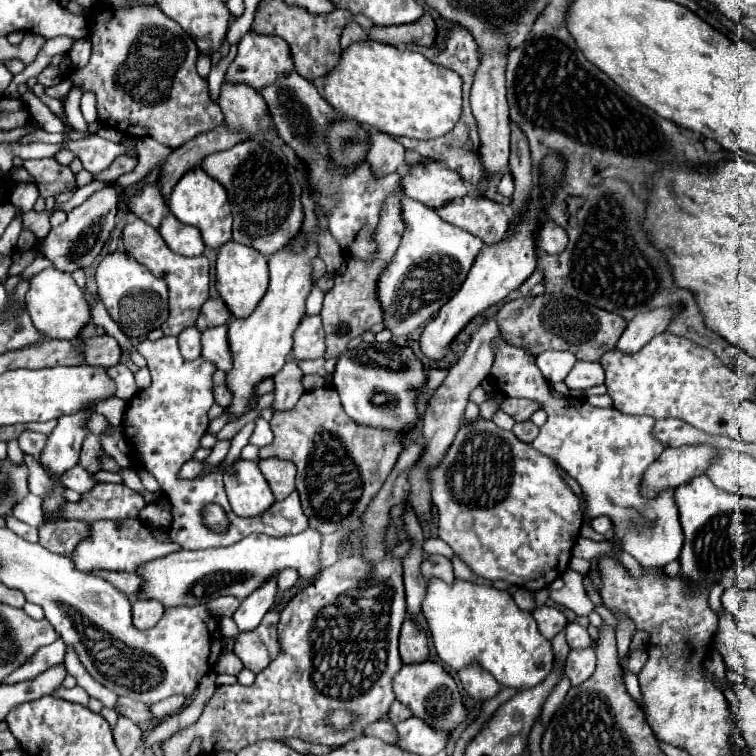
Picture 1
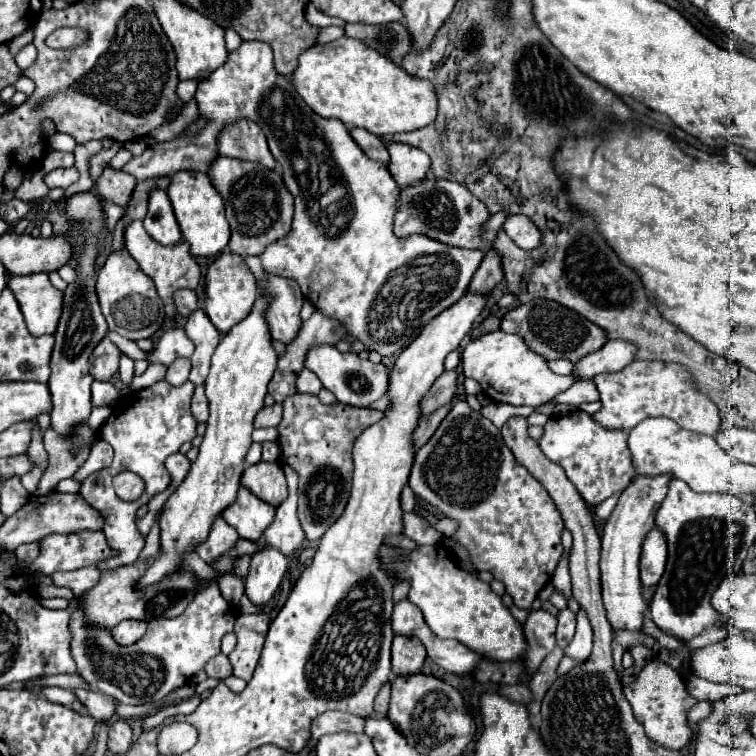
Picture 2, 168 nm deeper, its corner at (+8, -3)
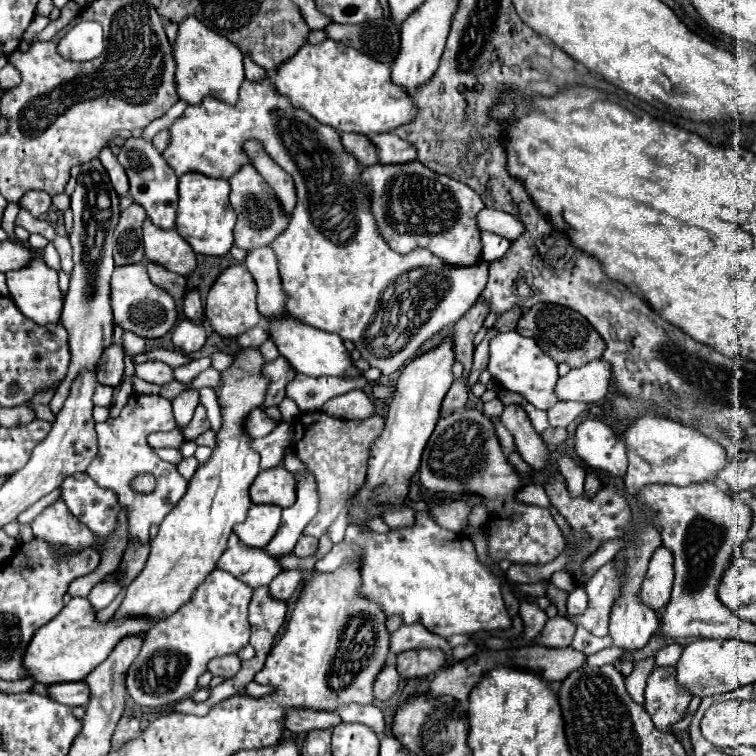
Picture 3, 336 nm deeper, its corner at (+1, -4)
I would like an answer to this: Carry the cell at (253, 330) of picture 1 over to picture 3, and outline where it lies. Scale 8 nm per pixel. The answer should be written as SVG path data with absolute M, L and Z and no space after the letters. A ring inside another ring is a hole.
M243 348L237 352L235 364L221 372L223 386L217 392L217 400L221 404L223 428L217 432L217 448L213 450L211 460L197 468L189 482L187 494L159 526L159 534L151 540L149 560L141 574L127 586L125 598L113 614L113 620L163 620L175 614L193 598L207 574L215 570L219 556L227 548L227 538L233 532L233 526L245 522L251 506L249 486L261 468L259 454L249 446L251 438L243 430L243 420L253 408L259 408L265 398L269 382L261 376L261 368L263 356L257 352L257 348Z

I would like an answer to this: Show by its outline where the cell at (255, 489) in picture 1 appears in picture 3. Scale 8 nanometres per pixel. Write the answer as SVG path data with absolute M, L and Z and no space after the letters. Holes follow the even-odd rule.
M253 504L247 520L235 526L235 534L239 540L251 548L265 548L269 540L275 536L281 522L281 508L271 504Z

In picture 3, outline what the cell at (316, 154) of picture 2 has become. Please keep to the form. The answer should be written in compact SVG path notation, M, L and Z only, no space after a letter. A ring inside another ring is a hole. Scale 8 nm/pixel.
M265 78L263 82L249 82L245 80L243 86L241 86L241 94L239 94L239 104L235 106L229 106L225 102L219 102L215 98L205 98L199 106L189 106L171 126L171 144L167 146L167 150L163 152L165 160L169 162L169 166L175 170L177 176L183 176L187 172L199 172L199 174L205 174L205 176L211 176L211 178L223 178L223 180L229 180L241 166L245 164L251 164L251 158L245 154L243 150L243 142L245 140L257 140L263 144L263 150L267 156L271 156L271 160L275 164L279 164L287 174L291 174L293 182L295 182L295 188L297 188L297 208L295 212L291 214L291 220L289 220L289 226L287 230L283 230L283 234L279 234L273 242L271 242L271 248L275 250L277 254L277 260L279 260L279 274L281 274L281 286L283 290L287 292L287 312L299 320L303 320L305 324L311 324L319 330L325 330L325 332L333 332L337 336L341 336L343 340L351 340L355 344L355 348L361 352L361 358L365 358L369 362L369 366L373 368L379 368L383 376L389 376L397 370L401 370L403 366L407 366L407 362L411 362L417 354L417 350L423 346L423 342L427 342L431 336L435 336L439 330L447 328L447 326L453 326L477 300L479 300L479 294L483 292L483 286L487 284L487 262L479 262L475 266L467 266L467 268L453 268L453 266L445 266L439 258L435 258L435 254L431 254L429 250L425 248L417 248L409 254L397 254L393 252L387 242L379 236L379 230L375 226L375 220L373 220L373 214L369 210L369 192L365 190L365 186L361 184L359 176L361 176L361 168L359 168L359 162L349 154L345 152L345 148L341 146L341 140L339 140L339 132L333 130L331 126L327 124L321 124L317 122L315 118L311 118L307 112L303 110L295 110L291 106L291 102L283 96L279 96L275 90L273 90L273 84L269 78Z

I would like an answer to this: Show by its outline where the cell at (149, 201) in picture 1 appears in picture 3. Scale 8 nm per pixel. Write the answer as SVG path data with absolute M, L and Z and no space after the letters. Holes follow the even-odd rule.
M105 146L105 148L99 152L99 160L103 162L105 170L109 172L109 176L111 176L111 184L113 184L115 192L117 192L119 196L127 194L127 192L129 192L127 174L125 174L125 170L121 168L121 164L117 162L117 158L115 158L115 154L111 152L111 148L109 148L109 146Z

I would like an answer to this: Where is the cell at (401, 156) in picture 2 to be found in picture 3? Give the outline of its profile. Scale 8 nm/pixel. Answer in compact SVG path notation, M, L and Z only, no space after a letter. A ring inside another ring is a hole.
M385 132L385 134L375 134L371 136L371 142L377 148L377 158L381 164L403 164L403 162L411 162L415 160L417 152L415 148L399 138L397 134Z

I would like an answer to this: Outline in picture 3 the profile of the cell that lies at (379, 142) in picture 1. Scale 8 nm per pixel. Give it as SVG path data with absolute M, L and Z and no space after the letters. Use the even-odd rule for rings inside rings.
M341 134L341 142L343 142L343 148L349 154L353 154L361 166L377 164L375 146L371 144L371 140L367 136L363 136L363 134Z

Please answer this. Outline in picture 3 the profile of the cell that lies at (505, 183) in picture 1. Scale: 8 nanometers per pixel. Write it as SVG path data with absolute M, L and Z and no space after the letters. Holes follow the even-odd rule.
M483 232L481 242L483 242L483 260L485 262L493 262L499 256L503 256L505 250L509 248L509 244L511 244L507 238L491 234L491 232Z

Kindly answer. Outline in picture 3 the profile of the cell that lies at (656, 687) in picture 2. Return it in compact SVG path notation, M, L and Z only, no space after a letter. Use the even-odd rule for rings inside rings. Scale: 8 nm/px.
M655 668L647 678L645 710L657 730L665 732L671 724L683 718L691 694L675 682L675 668Z

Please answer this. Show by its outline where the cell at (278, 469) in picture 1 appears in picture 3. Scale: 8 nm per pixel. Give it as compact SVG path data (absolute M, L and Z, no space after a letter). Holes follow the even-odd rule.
M271 468L259 472L249 488L253 504L275 504L287 508L295 504L295 480L285 468Z

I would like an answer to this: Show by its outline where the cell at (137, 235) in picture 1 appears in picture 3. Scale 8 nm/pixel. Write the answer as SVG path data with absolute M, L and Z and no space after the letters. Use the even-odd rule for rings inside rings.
M149 222L143 224L143 240L145 240L145 258L165 266L167 270L187 276L195 270L197 260L191 246L179 236L175 228L163 230Z

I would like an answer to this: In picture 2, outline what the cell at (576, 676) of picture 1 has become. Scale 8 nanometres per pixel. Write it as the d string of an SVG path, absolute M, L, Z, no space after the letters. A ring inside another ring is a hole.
M584 611L578 613L578 627L576 627L576 639L572 639L572 643L568 645L568 649L564 649L566 657L572 657L578 661L578 665L582 665L592 653L592 627L588 623L588 617Z

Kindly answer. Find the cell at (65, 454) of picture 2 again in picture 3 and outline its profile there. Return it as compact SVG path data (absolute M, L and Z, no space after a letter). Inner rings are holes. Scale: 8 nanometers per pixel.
M31 400L26 402L25 405L31 407L35 411L37 418L50 422L51 424L55 421L55 415L51 412L48 405L34 405Z

